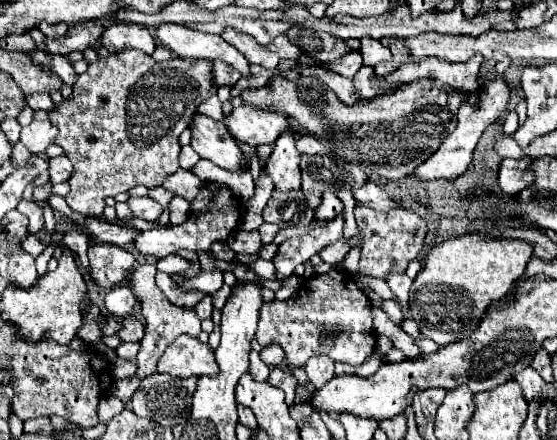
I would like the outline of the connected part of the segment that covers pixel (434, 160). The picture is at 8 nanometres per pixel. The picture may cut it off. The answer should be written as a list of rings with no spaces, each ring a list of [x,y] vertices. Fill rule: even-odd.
[[[483,61],[481,65],[481,73],[477,77],[479,83],[479,91],[477,91],[477,99],[479,105],[477,109],[473,109],[469,103],[463,103],[459,107],[459,121],[457,121],[457,129],[441,143],[441,147],[433,153],[433,157],[429,157],[429,161],[425,161],[425,165],[421,165],[421,169],[417,169],[417,177],[421,181],[433,181],[433,179],[457,179],[467,165],[473,159],[473,149],[479,141],[479,137],[483,135],[483,131],[495,123],[507,109],[509,103],[509,87],[505,83],[505,79],[501,75],[495,73],[495,63],[497,61]],[[485,73],[491,73],[489,77],[485,77]]]

